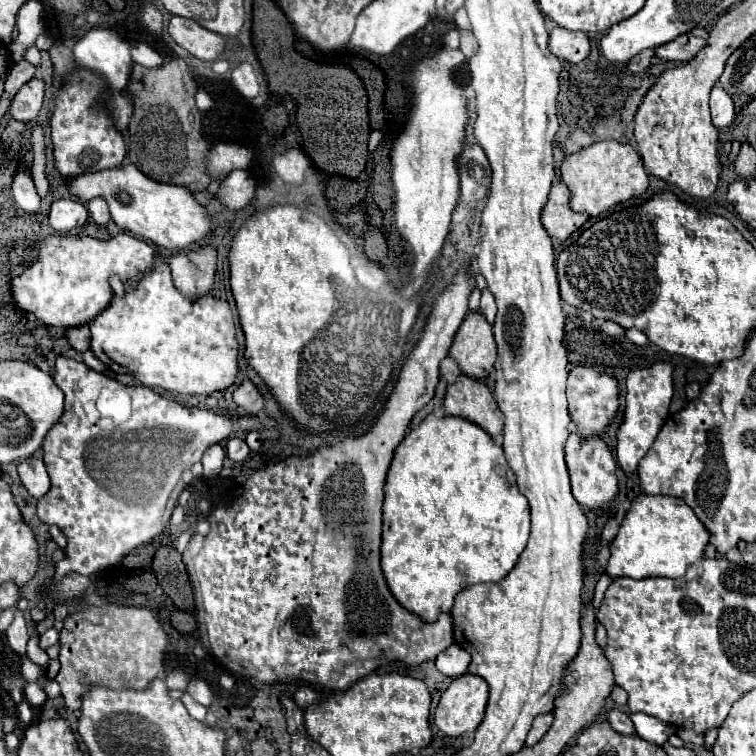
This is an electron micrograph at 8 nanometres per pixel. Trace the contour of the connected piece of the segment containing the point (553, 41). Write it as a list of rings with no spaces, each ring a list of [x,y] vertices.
[[[550,30],[548,38],[550,52],[564,62],[582,62],[590,54],[590,40],[582,32],[568,32],[568,30]]]

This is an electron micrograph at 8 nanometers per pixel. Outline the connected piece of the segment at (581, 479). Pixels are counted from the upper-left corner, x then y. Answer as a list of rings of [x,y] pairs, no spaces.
[[[572,432],[566,446],[566,464],[572,482],[572,494],[576,502],[588,510],[606,510],[618,494],[618,478],[616,478],[616,464],[610,448],[602,438],[590,438],[588,442],[580,442],[580,438]]]

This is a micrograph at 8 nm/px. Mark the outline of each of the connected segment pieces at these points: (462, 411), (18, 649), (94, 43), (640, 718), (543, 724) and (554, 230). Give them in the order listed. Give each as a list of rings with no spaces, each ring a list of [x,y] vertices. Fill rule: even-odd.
[[[460,374],[458,380],[446,390],[444,410],[448,416],[462,416],[466,420],[472,420],[492,438],[502,434],[504,414],[496,406],[490,388],[476,378]]]
[[[17,606],[14,607],[14,620],[6,630],[6,638],[12,650],[21,656],[26,654],[26,647],[30,638],[28,625],[22,611]]]
[[[90,30],[74,46],[74,56],[78,66],[100,72],[110,88],[126,88],[132,70],[132,58],[128,42],[116,32]]]
[[[630,714],[630,720],[634,722],[634,728],[638,732],[640,738],[652,742],[652,744],[658,744],[662,746],[668,736],[674,732],[674,728],[654,716],[648,716],[648,714]]]
[[[552,712],[538,716],[538,718],[532,722],[532,728],[530,728],[528,738],[526,738],[526,746],[534,746],[536,742],[540,742],[540,738],[548,732],[548,728],[552,726],[552,722],[554,722],[554,714],[552,714]]]
[[[556,182],[552,184],[548,202],[542,210],[544,230],[548,232],[548,236],[558,240],[566,240],[572,232],[576,232],[588,220],[588,214],[578,214],[570,210],[568,198],[570,198],[570,192],[566,190],[566,184]]]

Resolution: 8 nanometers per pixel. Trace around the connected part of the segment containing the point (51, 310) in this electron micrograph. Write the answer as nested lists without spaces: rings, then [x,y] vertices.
[[[126,232],[108,240],[94,236],[50,234],[42,236],[38,244],[28,246],[28,252],[34,260],[18,278],[12,278],[12,296],[22,310],[32,312],[44,326],[64,330],[84,326],[108,308],[110,298],[114,296],[110,276],[118,276],[122,282],[140,280],[150,272],[156,254],[148,242]]]

